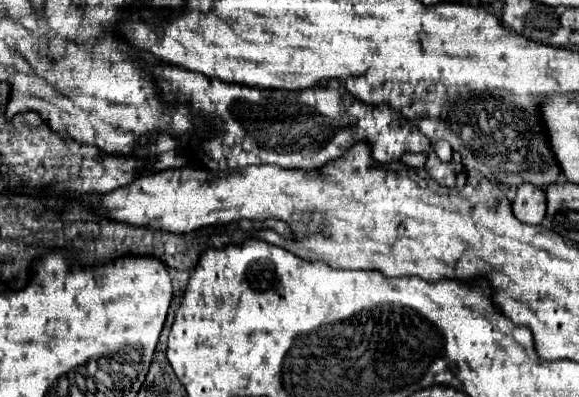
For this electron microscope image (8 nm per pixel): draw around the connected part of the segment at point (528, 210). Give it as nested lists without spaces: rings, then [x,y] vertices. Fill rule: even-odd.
[[[517,186],[513,214],[525,224],[541,224],[545,218],[545,192],[537,186]]]

